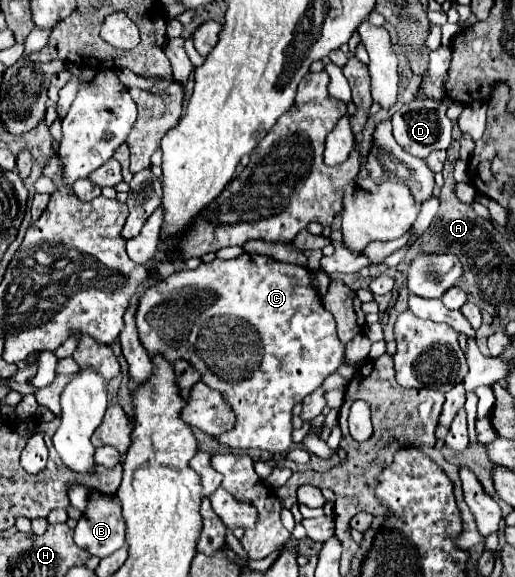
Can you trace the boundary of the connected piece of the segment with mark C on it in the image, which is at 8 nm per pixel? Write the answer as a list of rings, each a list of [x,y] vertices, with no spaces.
[[[243,253],[243,255],[229,259],[229,261],[213,259],[211,263],[201,263],[193,271],[181,269],[181,271],[173,273],[171,277],[163,279],[159,285],[149,287],[139,301],[137,329],[139,329],[139,339],[141,339],[143,347],[149,351],[149,355],[159,353],[171,363],[177,359],[185,359],[201,373],[201,381],[207,387],[221,391],[225,403],[229,403],[233,413],[235,413],[235,425],[233,425],[233,429],[229,429],[227,433],[221,433],[217,437],[219,443],[223,443],[227,447],[235,447],[235,449],[265,449],[269,453],[279,453],[279,455],[287,453],[293,445],[291,419],[293,419],[295,403],[301,403],[303,397],[307,397],[311,391],[321,387],[323,381],[343,365],[343,351],[345,351],[345,347],[339,341],[337,331],[335,331],[335,319],[333,319],[333,315],[329,315],[329,311],[325,311],[323,301],[311,283],[311,271],[307,267],[293,267],[291,263],[281,263],[281,261],[269,259],[267,255],[257,255],[257,253]]]

